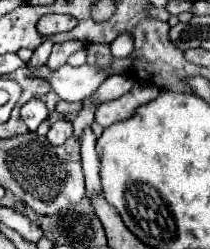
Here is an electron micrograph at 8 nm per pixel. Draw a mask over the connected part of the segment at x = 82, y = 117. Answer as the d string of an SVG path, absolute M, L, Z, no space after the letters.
M99 103L85 105L85 107L79 111L79 115L73 119L73 135L75 135L75 139L77 139L77 141L81 141L85 127L89 127L89 125L93 123L93 115L95 115L95 107L97 107L97 105L99 105Z

